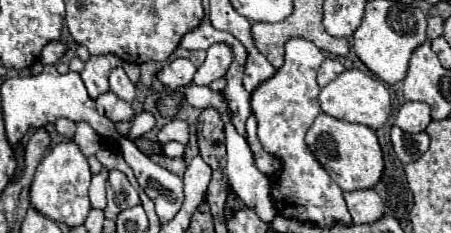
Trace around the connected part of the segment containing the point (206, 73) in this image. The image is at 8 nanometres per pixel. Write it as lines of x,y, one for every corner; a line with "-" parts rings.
226,42
212,44
208,48
208,56
206,56
204,64
194,74
194,82
200,84
200,82
218,80
220,76
224,76
228,72
232,60
234,60
234,54
232,54
232,46
230,44
226,44

